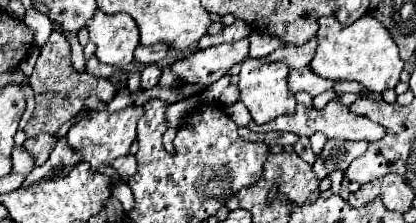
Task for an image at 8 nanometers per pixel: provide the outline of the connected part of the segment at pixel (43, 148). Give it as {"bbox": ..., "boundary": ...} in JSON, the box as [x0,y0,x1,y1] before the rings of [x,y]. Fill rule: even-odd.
{"bbox":[23,133,57,167],"boundary":[[[43,133],[43,135],[33,137],[33,139],[27,139],[27,141],[23,143],[23,147],[25,147],[25,149],[31,153],[31,157],[35,159],[35,167],[43,165],[43,163],[49,159],[49,153],[53,151],[55,141],[57,141],[57,139],[55,139],[53,135]]]}

